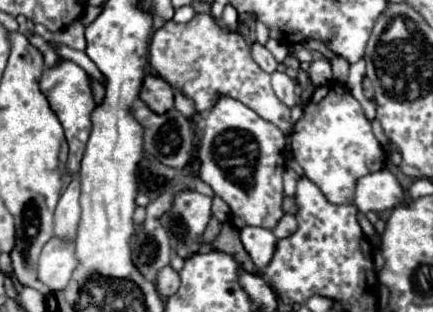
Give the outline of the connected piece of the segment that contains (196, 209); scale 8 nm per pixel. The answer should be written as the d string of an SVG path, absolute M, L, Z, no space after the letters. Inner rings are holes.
M182 191L176 195L172 211L162 217L170 245L182 259L198 253L202 233L212 217L210 205L212 199L206 195L198 191Z

